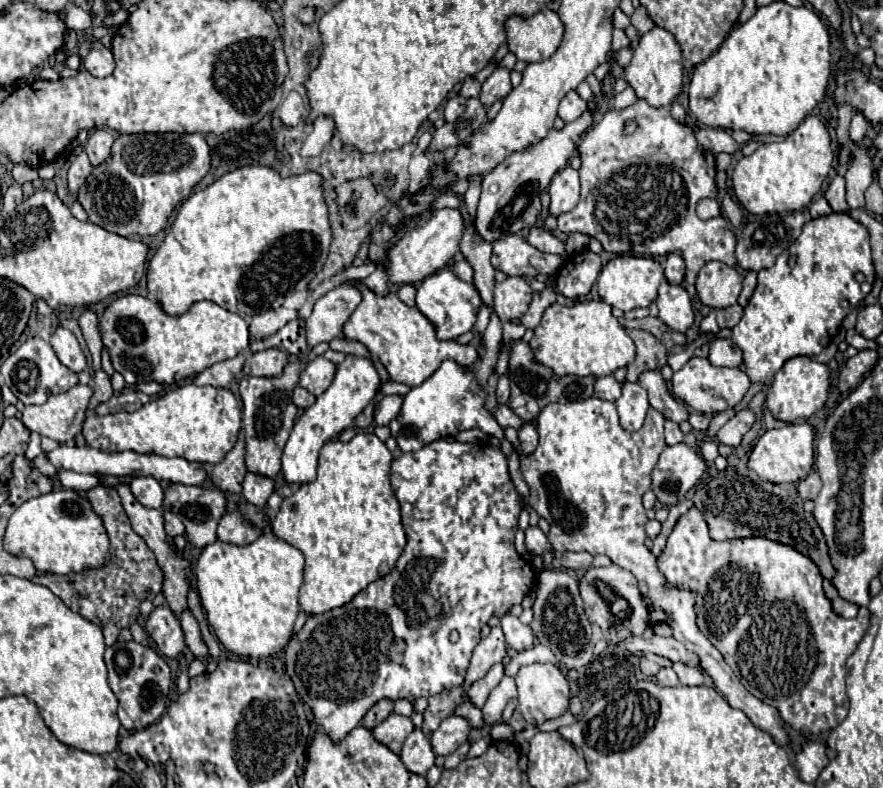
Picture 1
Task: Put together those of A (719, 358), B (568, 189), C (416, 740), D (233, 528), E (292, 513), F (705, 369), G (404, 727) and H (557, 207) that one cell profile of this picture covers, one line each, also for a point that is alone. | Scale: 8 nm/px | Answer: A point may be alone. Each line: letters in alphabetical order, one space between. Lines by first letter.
A
B H
C
D
E
F
G

